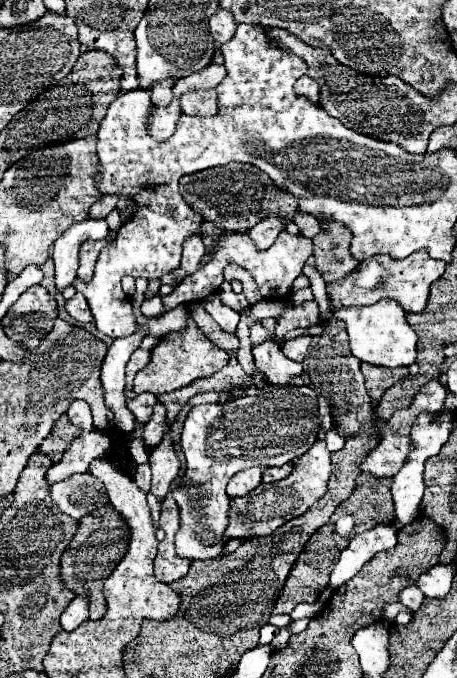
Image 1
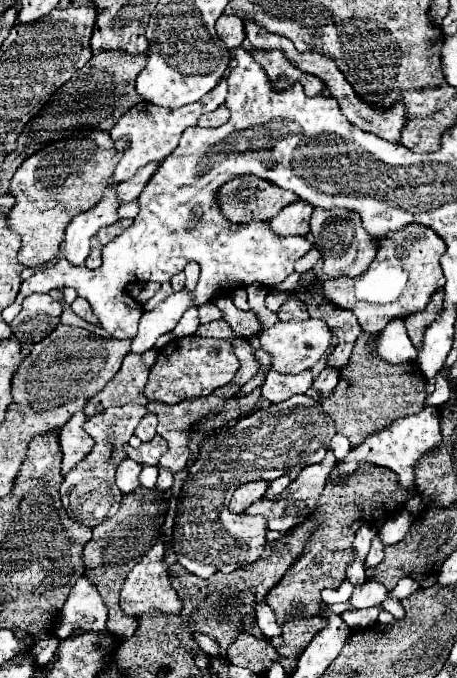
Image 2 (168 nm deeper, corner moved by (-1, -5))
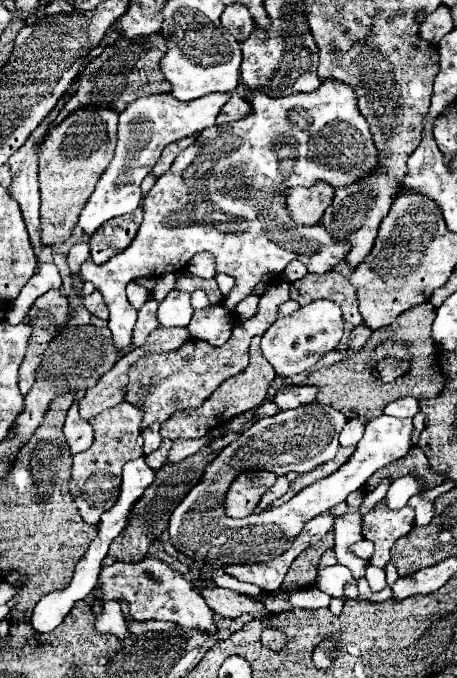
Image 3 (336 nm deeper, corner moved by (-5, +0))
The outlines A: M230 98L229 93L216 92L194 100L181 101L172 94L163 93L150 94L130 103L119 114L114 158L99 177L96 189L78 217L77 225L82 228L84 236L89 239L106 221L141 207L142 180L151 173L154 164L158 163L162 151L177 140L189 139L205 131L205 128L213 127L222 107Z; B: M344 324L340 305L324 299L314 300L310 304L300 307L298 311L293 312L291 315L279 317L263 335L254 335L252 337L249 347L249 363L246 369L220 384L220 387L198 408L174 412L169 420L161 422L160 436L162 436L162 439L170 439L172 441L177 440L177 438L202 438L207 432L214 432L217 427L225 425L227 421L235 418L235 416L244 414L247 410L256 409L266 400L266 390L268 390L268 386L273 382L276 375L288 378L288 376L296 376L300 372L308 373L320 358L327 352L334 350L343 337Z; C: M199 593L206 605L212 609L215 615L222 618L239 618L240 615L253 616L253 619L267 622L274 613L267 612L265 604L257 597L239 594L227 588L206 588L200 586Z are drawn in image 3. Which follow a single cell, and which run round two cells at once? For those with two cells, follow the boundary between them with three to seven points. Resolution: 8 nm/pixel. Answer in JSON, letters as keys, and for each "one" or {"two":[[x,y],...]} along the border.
{"A":"one","B":{"two":[[261,335],[261,354],[277,374]]},"C":"one"}

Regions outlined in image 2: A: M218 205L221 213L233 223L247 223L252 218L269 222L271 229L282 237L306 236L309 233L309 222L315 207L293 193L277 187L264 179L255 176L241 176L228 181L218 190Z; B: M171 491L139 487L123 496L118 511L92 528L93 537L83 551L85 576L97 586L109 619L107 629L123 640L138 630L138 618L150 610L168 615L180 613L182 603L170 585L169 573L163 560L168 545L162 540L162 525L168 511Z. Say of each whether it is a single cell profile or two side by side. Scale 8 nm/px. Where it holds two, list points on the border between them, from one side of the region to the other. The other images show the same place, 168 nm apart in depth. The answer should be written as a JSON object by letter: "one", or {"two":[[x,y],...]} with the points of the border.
{"A":{"two":[[298,200],[296,199],[286,204],[268,221]]},"B":{"two":[[161,537],[137,561],[127,573],[121,585],[119,605],[128,614],[137,618]]}}

